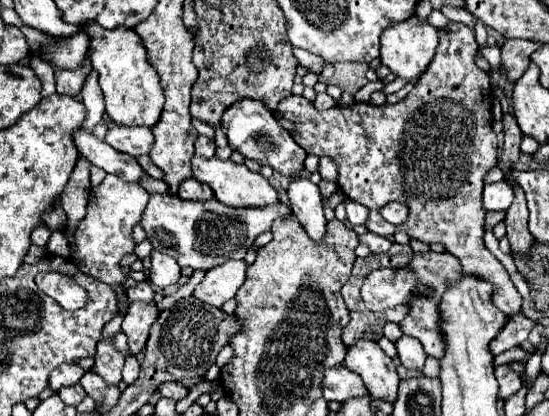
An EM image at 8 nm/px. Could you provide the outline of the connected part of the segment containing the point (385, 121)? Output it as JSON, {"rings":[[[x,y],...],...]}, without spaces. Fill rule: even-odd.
{"rings":[[[452,22],[450,24],[450,32],[440,32],[440,46],[438,46],[438,52],[434,56],[434,60],[430,62],[430,68],[426,68],[426,72],[418,78],[418,82],[414,84],[412,92],[398,104],[384,104],[384,106],[374,106],[374,104],[364,104],[364,102],[356,102],[352,106],[334,106],[334,108],[328,108],[324,112],[316,110],[312,106],[312,102],[308,102],[306,98],[302,96],[290,96],[286,100],[280,102],[278,106],[278,116],[290,120],[294,126],[296,126],[296,132],[294,132],[294,140],[308,152],[308,154],[316,154],[316,156],[330,156],[336,164],[338,164],[338,186],[340,190],[344,192],[344,196],[348,196],[350,200],[366,206],[370,210],[368,214],[368,220],[366,220],[366,228],[374,234],[380,234],[380,236],[392,236],[394,232],[402,230],[406,232],[410,238],[414,240],[420,240],[420,242],[426,242],[426,244],[432,244],[432,242],[440,242],[448,252],[452,252],[460,264],[462,264],[462,272],[464,274],[474,274],[474,276],[482,276],[482,278],[488,278],[494,286],[496,286],[496,292],[494,292],[494,304],[506,314],[506,316],[514,316],[520,312],[520,306],[522,306],[522,296],[518,294],[518,290],[514,288],[514,284],[510,282],[510,276],[506,272],[506,268],[496,260],[496,256],[486,250],[484,246],[484,216],[486,216],[486,210],[482,206],[482,188],[484,188],[484,176],[486,172],[496,166],[498,162],[498,142],[496,142],[496,134],[492,130],[492,102],[494,102],[494,94],[492,94],[492,84],[490,84],[490,76],[488,72],[480,70],[476,64],[474,64],[474,56],[476,56],[476,38],[474,38],[474,32],[464,26],[464,24],[458,24],[458,22]],[[392,200],[402,200],[408,204],[410,208],[410,214],[408,214],[408,220],[400,226],[392,226],[390,222],[384,222],[382,216],[380,216],[380,208],[386,206],[388,202]]]}

